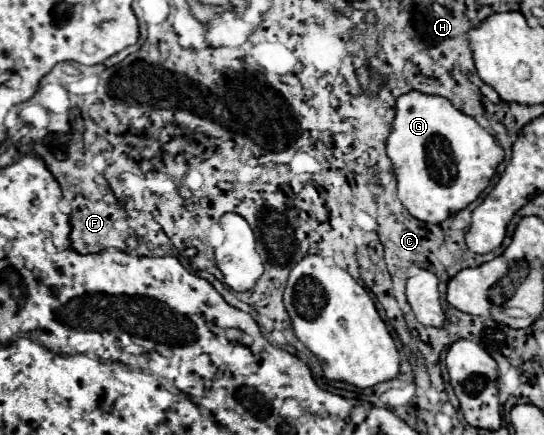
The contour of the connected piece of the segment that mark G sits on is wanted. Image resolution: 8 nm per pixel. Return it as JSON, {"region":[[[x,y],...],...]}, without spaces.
{"region":[[[408,92],[396,100],[396,120],[388,138],[388,156],[394,162],[400,202],[414,218],[426,224],[442,224],[482,194],[494,178],[498,164],[504,160],[504,150],[492,134],[488,134],[474,118],[456,110],[450,100],[442,96],[426,96],[422,92]]]}

